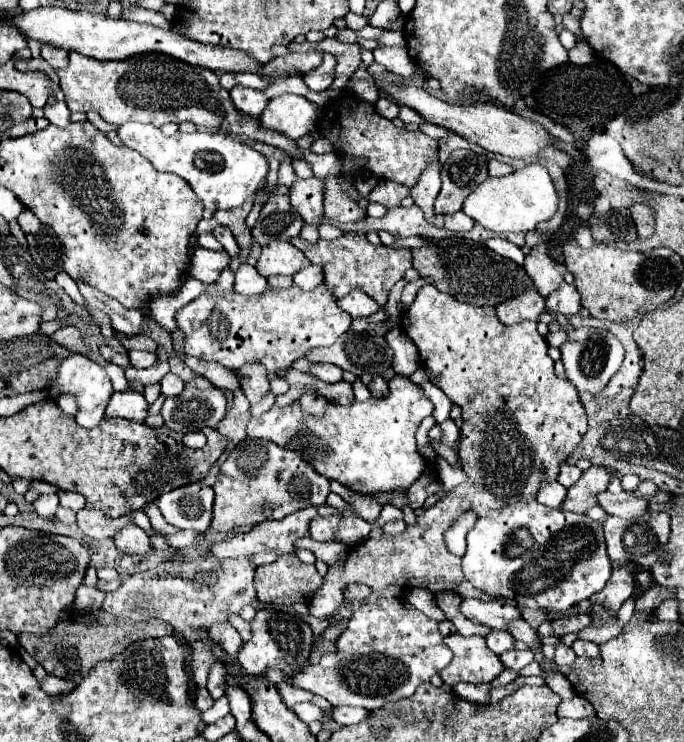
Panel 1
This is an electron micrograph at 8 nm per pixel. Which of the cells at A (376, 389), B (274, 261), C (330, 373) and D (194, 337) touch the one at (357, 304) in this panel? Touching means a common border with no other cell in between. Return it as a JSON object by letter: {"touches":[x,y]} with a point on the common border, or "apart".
{"A":"apart","B":"apart","C":"apart","D":{"touches":[343,309]}}

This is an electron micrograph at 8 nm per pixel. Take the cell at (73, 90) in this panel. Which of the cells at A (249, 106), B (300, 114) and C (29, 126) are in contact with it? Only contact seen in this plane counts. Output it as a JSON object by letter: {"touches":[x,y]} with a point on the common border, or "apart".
{"A":{"touches":[238,110]},"B":{"touches":[274,132]},"C":"apart"}

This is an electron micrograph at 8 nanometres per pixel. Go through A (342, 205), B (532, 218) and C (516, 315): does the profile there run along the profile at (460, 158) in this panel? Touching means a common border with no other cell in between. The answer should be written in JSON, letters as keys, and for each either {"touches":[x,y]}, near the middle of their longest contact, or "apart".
{"A":"apart","B":{"touches":[472,191]},"C":"apart"}

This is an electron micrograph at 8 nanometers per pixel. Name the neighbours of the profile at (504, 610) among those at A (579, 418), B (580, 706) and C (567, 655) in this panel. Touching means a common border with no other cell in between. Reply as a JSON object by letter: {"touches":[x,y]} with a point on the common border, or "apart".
{"A":{"touches":[472,597]},"B":"apart","C":"apart"}

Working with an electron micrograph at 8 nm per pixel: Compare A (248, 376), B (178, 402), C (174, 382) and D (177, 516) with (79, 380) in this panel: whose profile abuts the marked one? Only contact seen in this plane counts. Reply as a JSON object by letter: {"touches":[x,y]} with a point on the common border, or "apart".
{"A":"apart","B":"apart","C":"apart","D":"apart"}

